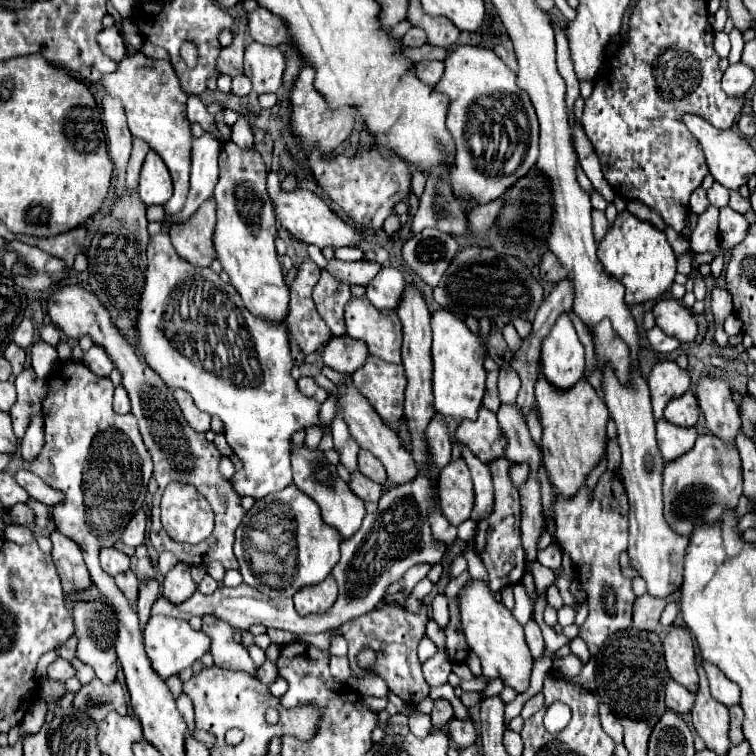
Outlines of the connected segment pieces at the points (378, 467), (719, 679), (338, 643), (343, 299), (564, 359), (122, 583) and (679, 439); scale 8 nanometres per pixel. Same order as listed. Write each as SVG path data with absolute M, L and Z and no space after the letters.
M360 450L360 454L358 454L358 470L364 476L368 476L370 480L374 480L374 482L386 484L386 470L384 470L382 462L374 454L368 454L368 450Z
M702 662L702 668L706 670L712 696L718 702L722 702L724 706L738 704L740 690L736 690L736 684L734 682L728 682L728 678L724 678L724 674L720 674L720 670L716 670L716 666L712 666L710 662Z
M336 632L334 636L332 636L332 642L330 642L330 657L332 656L344 656L346 654L346 642L344 642L344 638L342 638L342 634L340 632Z
M322 270L322 276L312 292L314 304L318 314L322 314L324 322L330 326L334 336L344 336L344 306L350 300L350 286L338 282L338 298L336 298L336 278L332 278L330 272Z
M562 314L542 340L540 366L556 390L570 390L584 376L584 346L566 314Z
M132 570L114 576L114 580L116 580L118 588L124 592L124 596L128 598L128 602L134 606L134 604L136 604L136 598L138 598L138 584L140 584L140 582L138 582L138 578L132 574Z
M660 420L656 424L656 432L658 432L658 448L666 462L672 462L680 458L684 452L692 450L698 436L698 430L694 426L682 428L666 420Z

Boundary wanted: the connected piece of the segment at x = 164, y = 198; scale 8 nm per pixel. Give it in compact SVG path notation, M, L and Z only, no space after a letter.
M150 150L146 154L146 160L140 170L140 180L138 180L138 194L146 206L150 204L166 204L172 196L172 180L170 172L164 164L164 160Z

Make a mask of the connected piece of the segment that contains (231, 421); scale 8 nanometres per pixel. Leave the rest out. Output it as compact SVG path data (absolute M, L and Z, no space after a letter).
M204 132L204 136L194 138L192 142L192 174L190 174L190 194L176 214L164 214L162 230L156 236L150 236L148 244L148 268L146 268L146 280L144 290L140 294L138 302L138 316L134 320L136 328L136 348L142 354L142 358L150 364L152 370L160 374L160 378L170 388L184 388L192 394L194 404L212 414L218 416L224 422L224 436L234 450L236 456L242 458L244 468L234 474L232 486L240 496L252 496L252 498L264 498L268 494L276 494L282 488L292 484L292 466L290 466L290 448L292 448L292 436L298 430L306 430L310 426L318 426L324 434L330 432L330 426L326 426L320 420L320 404L314 398L304 396L296 380L290 376L290 370L294 366L290 356L290 342L286 326L264 322L248 310L244 310L242 300L238 298L238 292L234 286L220 280L216 272L210 268L196 268L184 258L180 258L170 242L170 228L184 224L190 220L202 202L206 202L216 186L218 180L218 154L220 154L220 142Z

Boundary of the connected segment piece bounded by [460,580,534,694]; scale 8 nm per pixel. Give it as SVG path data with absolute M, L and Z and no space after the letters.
M474 580L470 586L466 586L460 592L460 614L462 614L462 630L466 634L466 642L470 650L478 654L482 662L484 678L488 680L500 678L504 686L510 686L516 694L526 692L534 658L526 646L522 626L514 620L510 610L502 602L494 600L490 588L484 582Z

